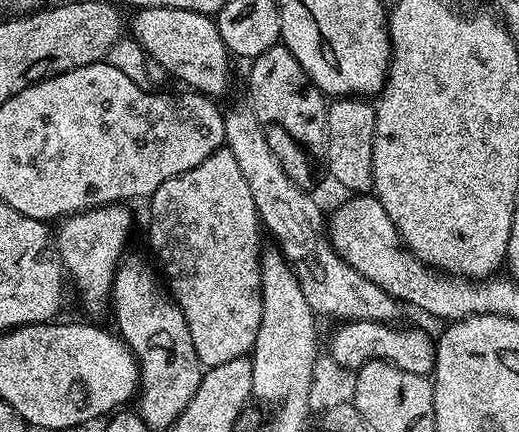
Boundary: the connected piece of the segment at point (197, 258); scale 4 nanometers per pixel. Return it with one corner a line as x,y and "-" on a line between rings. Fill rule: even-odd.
224,146
215,150
211,158
203,158
195,170
187,170
175,178
167,178
159,190
148,197
149,204
149,244
157,255
156,263
161,263
164,283
167,285
173,301
183,310
183,318
187,318
187,330
191,330
191,343
195,345
195,354
199,354
202,369
208,370
215,366
223,366
223,362
231,362
248,357
253,351
255,334
259,334
259,322
263,322
263,294
261,293
261,254
263,243
263,225
255,210
255,198
251,198
251,190
247,186
247,178
243,178
243,170
239,170
239,162
235,162
235,154

